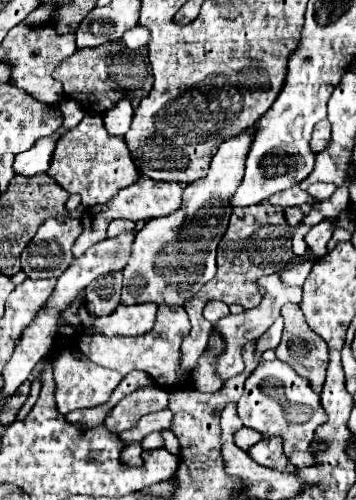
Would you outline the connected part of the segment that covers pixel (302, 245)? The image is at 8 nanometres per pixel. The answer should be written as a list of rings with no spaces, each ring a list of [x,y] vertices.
[[[301,225],[297,228],[295,231],[291,241],[292,241],[292,252],[294,255],[300,256],[302,255],[306,250],[306,243],[304,241],[304,236],[307,234],[307,232],[311,229],[308,225]]]

